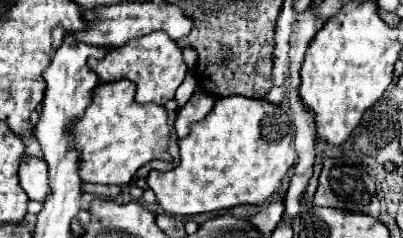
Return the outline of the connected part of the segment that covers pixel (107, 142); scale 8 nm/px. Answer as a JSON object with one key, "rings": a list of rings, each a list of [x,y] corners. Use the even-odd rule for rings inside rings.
{"rings":[[[126,79],[100,83],[94,89],[84,119],[74,125],[74,139],[80,149],[80,177],[86,183],[128,185],[144,163],[152,159],[172,161],[172,155],[168,153],[170,125],[166,109],[162,105],[136,103],[134,83]]]}

